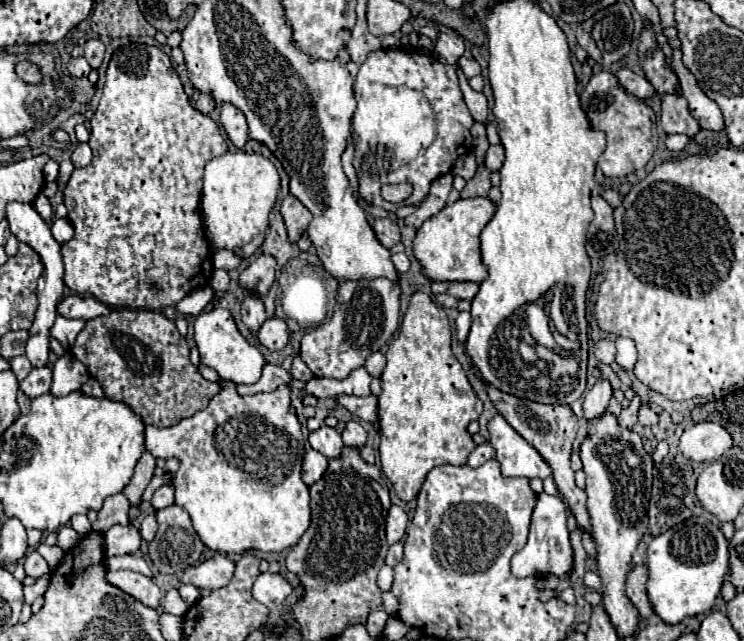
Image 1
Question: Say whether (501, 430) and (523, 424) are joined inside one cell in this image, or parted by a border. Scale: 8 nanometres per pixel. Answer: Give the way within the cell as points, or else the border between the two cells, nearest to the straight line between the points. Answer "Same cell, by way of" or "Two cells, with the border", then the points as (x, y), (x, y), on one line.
Two cells, with the border (499, 413), (546, 460), (548, 466), (552, 469), (551, 477)

